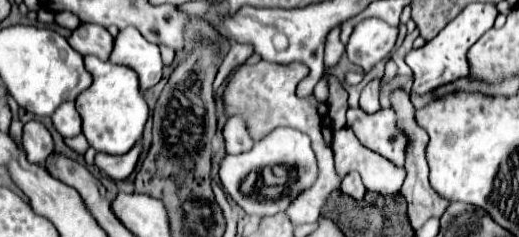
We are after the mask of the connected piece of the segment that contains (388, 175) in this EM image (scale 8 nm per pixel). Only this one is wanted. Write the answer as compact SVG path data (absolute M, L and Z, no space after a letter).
M343 128L333 134L333 154L337 172L347 174L349 170L357 168L369 192L397 194L401 190L405 170L361 146L351 128Z

